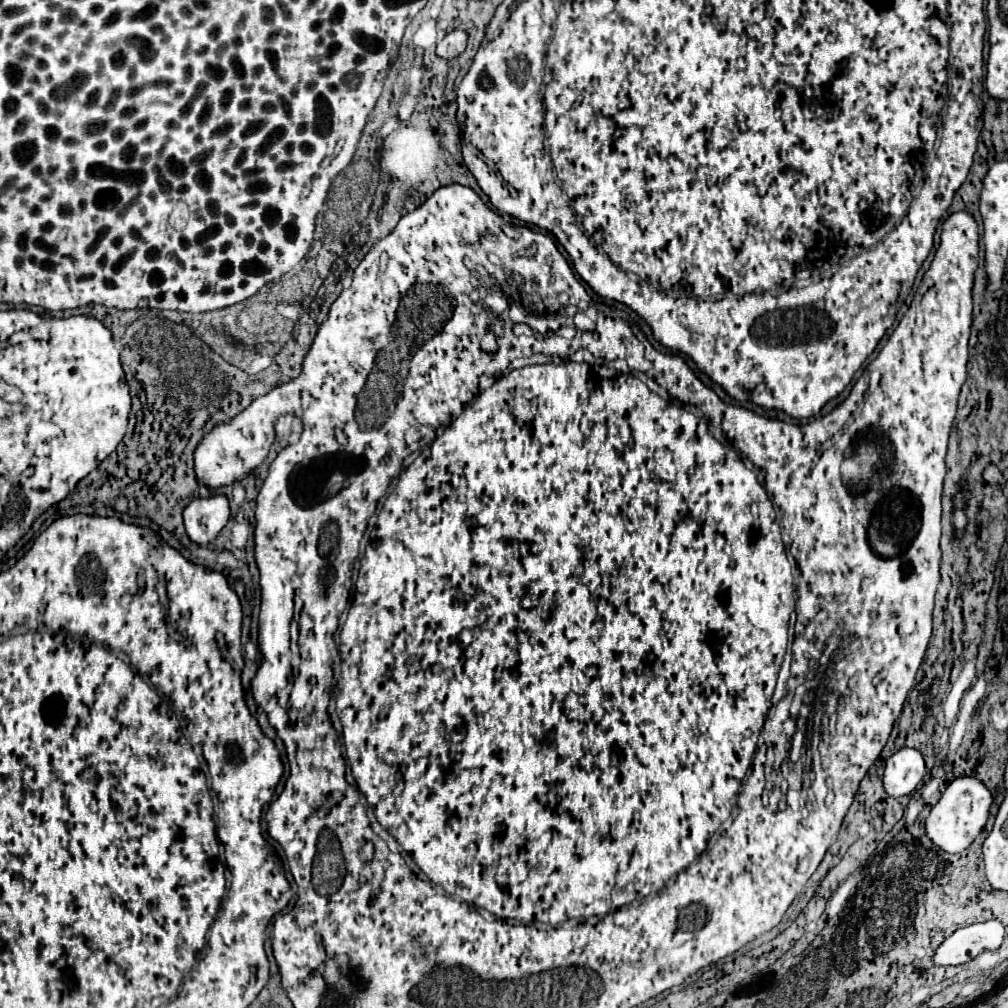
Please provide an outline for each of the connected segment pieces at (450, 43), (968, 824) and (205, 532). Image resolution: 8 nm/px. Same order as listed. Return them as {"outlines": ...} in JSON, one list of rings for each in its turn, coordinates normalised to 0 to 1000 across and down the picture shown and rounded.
{"outlines":[[[[447,31],[445,35],[441,35],[441,39],[438,43],[434,43],[434,55],[439,59],[451,59],[459,53],[463,45],[463,33],[461,31]]],[[[951,771],[951,773],[943,775],[918,814],[920,830],[939,846],[953,846],[955,842],[959,842],[967,834],[967,830],[977,820],[983,795],[985,795],[983,787],[969,773]]],[[[223,491],[191,495],[182,507],[186,533],[195,541],[207,541],[227,517],[227,497]]]]}

